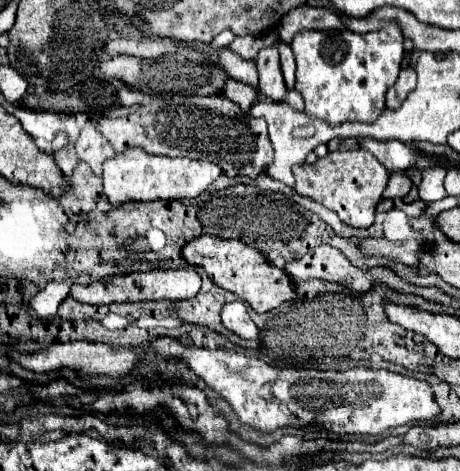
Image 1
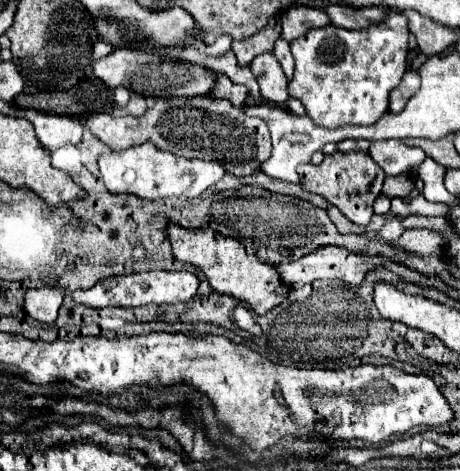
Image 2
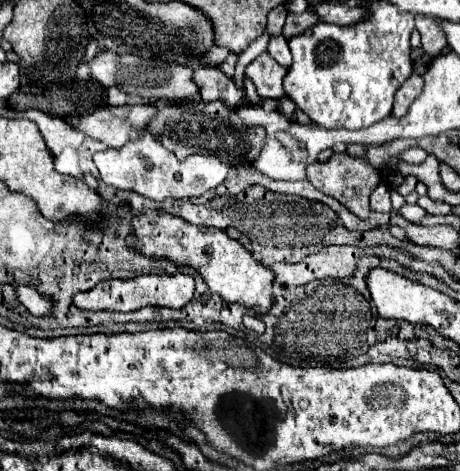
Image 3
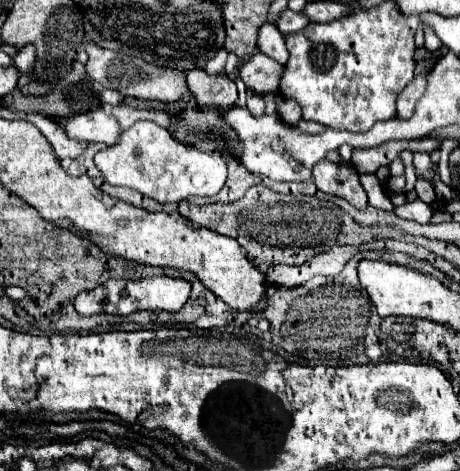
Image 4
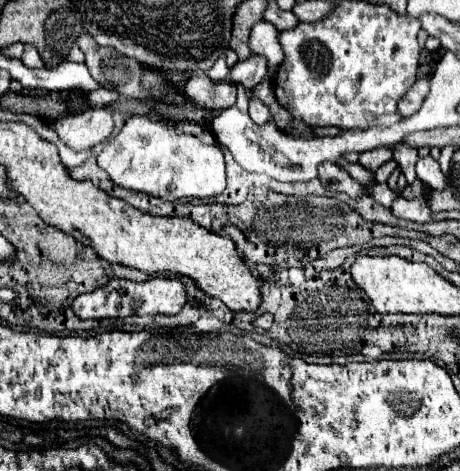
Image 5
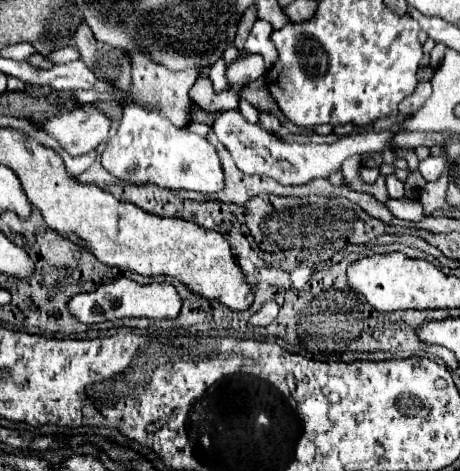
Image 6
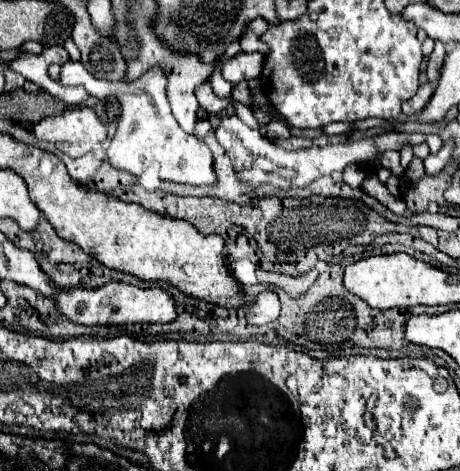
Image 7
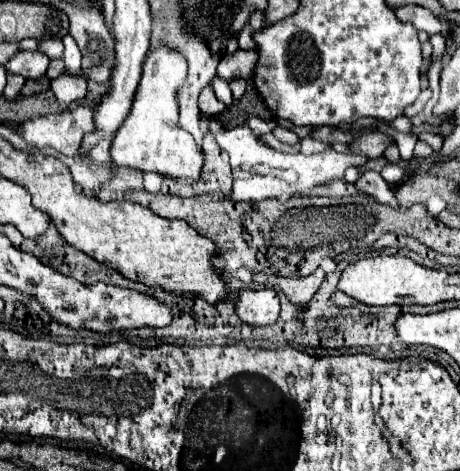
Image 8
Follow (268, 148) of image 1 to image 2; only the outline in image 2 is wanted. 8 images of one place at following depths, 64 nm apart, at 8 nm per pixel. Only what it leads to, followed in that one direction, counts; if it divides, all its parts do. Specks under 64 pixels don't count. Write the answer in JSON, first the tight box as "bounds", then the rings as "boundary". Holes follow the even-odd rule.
{"bounds":[84,96,272,176],"boundary":[[[210,96],[156,98],[156,102],[148,106],[140,118],[114,118],[110,114],[94,114],[84,124],[112,150],[124,150],[150,140],[156,144],[156,148],[182,158],[222,162],[224,170],[234,176],[250,176],[250,172],[260,170],[260,164],[268,160],[272,152],[270,132],[264,120],[250,118],[244,110],[228,104],[228,100]]]}

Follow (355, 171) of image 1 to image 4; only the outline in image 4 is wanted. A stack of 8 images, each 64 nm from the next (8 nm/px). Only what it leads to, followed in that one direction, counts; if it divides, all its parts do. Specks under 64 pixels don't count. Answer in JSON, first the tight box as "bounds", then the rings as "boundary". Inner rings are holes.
{"bounds":[312,160,368,210],"boundary":[[[320,160],[312,168],[312,178],[322,192],[340,196],[360,210],[366,208],[366,204],[368,204],[366,190],[362,188],[360,174],[352,162],[348,162],[348,160],[340,160],[340,162]]]}

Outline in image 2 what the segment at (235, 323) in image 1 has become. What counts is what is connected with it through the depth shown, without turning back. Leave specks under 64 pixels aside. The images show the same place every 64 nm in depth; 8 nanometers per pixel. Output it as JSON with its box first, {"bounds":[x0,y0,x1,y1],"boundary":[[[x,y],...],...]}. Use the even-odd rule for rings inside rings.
{"bounds":[230,306,262,336],"boundary":[[[236,306],[236,308],[230,312],[230,318],[234,320],[234,324],[236,324],[240,330],[244,330],[244,332],[248,332],[248,334],[252,334],[252,336],[260,336],[260,334],[262,334],[262,328],[254,322],[252,314],[250,314],[244,306]]]}

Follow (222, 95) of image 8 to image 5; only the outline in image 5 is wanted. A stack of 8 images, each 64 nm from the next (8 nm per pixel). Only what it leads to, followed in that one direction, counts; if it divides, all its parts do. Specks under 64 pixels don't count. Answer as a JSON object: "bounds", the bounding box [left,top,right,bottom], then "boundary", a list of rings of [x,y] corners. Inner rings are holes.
{"bounds":[208,56,228,82],"boundary":[[[220,56],[214,66],[208,70],[208,76],[218,82],[218,80],[226,80],[228,78],[228,66],[226,66],[226,56]]]}

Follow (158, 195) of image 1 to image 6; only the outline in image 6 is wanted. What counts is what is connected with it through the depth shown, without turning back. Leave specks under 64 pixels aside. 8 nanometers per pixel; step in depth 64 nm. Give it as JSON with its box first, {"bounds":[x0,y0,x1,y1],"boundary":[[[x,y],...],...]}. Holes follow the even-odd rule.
{"bounds":[100,100,224,194],"boundary":[[[134,100],[124,102],[120,128],[116,136],[108,140],[100,162],[112,176],[136,186],[154,184],[166,190],[194,190],[200,194],[214,194],[224,188],[220,158],[206,138],[180,130],[170,120],[162,118],[158,110]]]}

